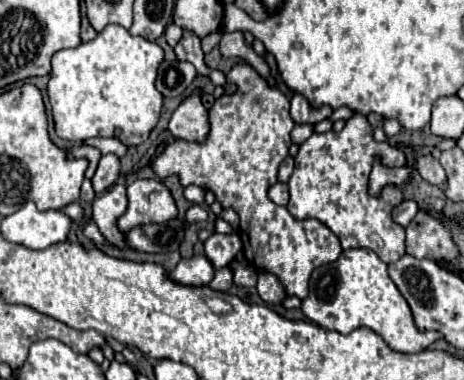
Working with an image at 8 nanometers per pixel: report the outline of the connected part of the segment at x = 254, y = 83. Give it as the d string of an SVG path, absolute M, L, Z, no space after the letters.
M248 64L234 66L228 74L228 82L236 84L238 90L232 96L224 94L210 108L210 136L208 136L208 142L196 144L196 142L174 140L170 146L166 146L166 150L162 150L154 158L152 170L160 178L176 174L180 178L182 186L196 184L196 186L202 186L206 190L212 190L216 194L216 200L224 208L234 208L240 216L238 232L240 232L240 238L242 238L242 244L244 244L242 250L244 250L246 260L256 270L268 270L274 276L278 276L280 282L286 288L286 294L298 296L302 300L308 294L308 278L310 278L312 270L322 266L322 264L334 262L340 256L342 246L340 246L338 238L322 222L318 222L318 220L296 220L284 206L274 204L268 198L268 188L278 181L279 165L288 156L288 150L292 146L290 132L294 128L294 120L290 116L288 98L280 90L270 88L258 76L258 72Z

